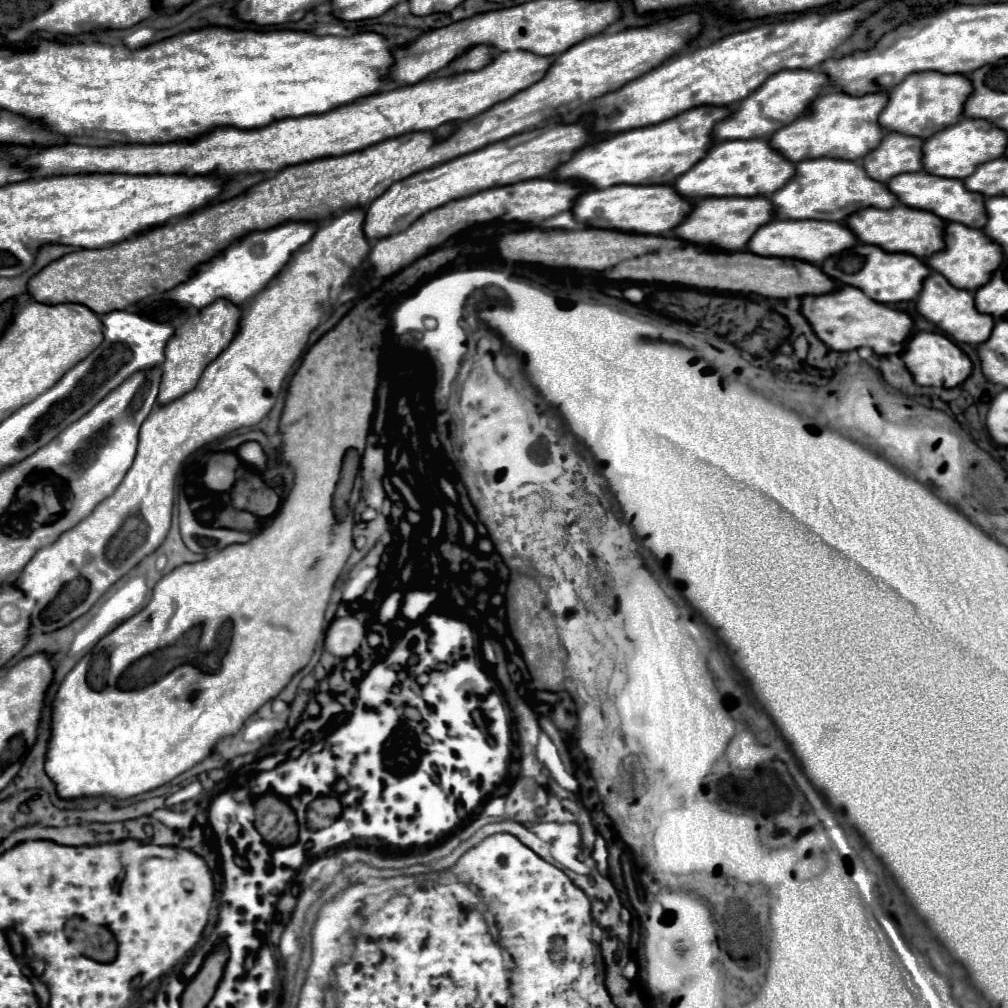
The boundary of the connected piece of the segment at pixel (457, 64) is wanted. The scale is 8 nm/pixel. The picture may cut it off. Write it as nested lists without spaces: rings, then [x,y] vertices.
[[[476,45],[476,47],[468,49],[464,55],[460,55],[450,65],[450,69],[456,69],[458,73],[462,73],[462,71],[476,71],[476,69],[482,69],[484,65],[488,65],[490,61],[492,61],[492,49],[484,47],[484,45]]]

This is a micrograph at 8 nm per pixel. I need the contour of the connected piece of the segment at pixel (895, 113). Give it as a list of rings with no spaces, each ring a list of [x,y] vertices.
[[[912,73],[900,85],[890,91],[888,105],[880,113],[878,123],[886,131],[898,131],[904,135],[916,135],[922,139],[932,137],[940,129],[948,125],[956,125],[956,121],[964,115],[964,97],[972,93],[972,81],[960,73]]]

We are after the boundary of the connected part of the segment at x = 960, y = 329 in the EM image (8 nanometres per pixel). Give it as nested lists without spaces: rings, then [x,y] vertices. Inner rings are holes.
[[[930,273],[924,281],[922,293],[918,297],[918,311],[932,323],[936,323],[946,335],[954,337],[954,341],[960,343],[972,343],[980,345],[980,341],[988,341],[988,333],[992,333],[994,317],[988,317],[986,313],[980,313],[974,305],[974,295],[956,289],[954,285],[948,285],[946,277],[940,277],[940,273]]]

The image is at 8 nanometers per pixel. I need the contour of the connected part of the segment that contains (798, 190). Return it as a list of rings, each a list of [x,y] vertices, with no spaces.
[[[806,159],[796,163],[794,179],[776,191],[772,197],[776,219],[824,219],[824,221],[846,221],[852,213],[866,207],[890,209],[898,203],[898,197],[886,187],[886,183],[872,181],[860,163],[846,159]]]

